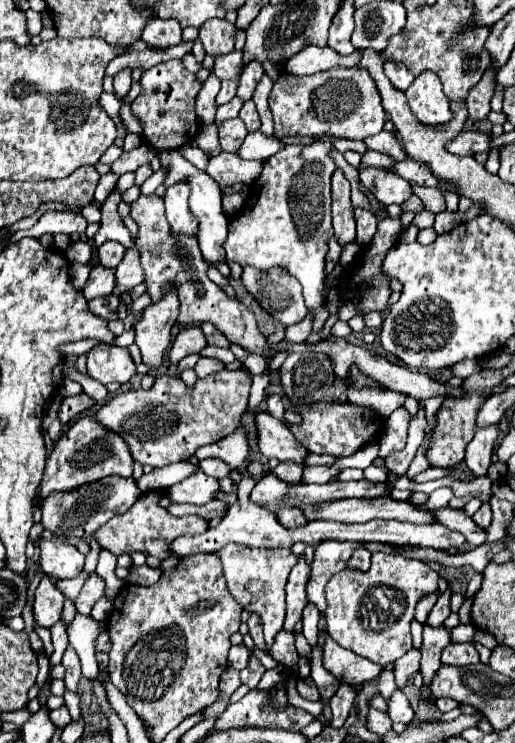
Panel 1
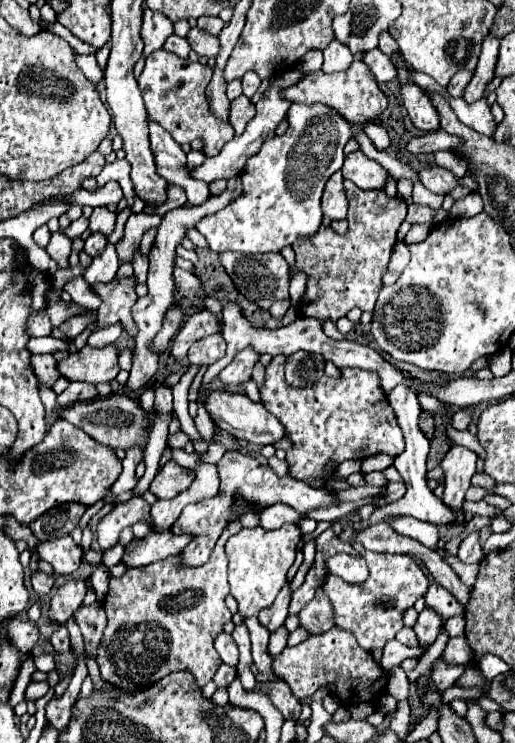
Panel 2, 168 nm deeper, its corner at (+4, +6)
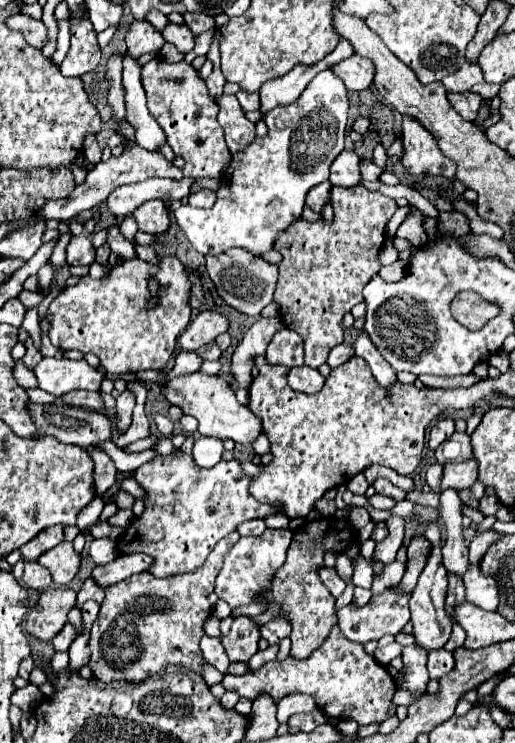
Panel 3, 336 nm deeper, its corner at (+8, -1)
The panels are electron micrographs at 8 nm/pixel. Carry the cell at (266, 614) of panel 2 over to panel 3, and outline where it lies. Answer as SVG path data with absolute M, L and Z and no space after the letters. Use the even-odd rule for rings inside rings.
M250 617L234 619L230 633L222 637L222 645L230 663L238 663L238 661L246 663L258 651L258 639L260 639L258 629L260 627Z

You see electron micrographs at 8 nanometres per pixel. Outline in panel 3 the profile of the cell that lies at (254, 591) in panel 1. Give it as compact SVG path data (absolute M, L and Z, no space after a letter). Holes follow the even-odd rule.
M288 527L266 529L260 537L240 537L224 559L224 567L216 579L216 595L224 599L230 607L256 603L258 595L264 593L264 587L270 585L276 569L284 563L290 541L292 541L292 531Z

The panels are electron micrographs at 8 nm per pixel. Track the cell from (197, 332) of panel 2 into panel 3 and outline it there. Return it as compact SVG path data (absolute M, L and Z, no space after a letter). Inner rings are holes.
M200 311L198 317L180 335L180 347L184 351L196 351L202 345L214 341L228 331L228 319L218 311Z

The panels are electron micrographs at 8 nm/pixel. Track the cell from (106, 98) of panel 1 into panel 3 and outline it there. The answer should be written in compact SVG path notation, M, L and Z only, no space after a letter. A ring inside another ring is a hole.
M62 19L62 21L58 21L58 49L54 53L54 63L56 65L62 63L62 59L68 53L68 47L70 47L70 21Z

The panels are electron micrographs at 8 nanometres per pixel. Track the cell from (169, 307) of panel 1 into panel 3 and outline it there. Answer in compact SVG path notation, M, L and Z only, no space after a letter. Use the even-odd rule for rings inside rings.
M124 391L118 399L116 399L116 421L114 427L118 429L118 433L126 433L126 429L132 423L132 409L134 409L134 393L132 391Z

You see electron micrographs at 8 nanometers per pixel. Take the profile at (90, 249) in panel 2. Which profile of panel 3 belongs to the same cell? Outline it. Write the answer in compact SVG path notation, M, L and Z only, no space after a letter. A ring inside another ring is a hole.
M74 235L66 247L66 263L68 265L92 265L94 263L94 247L90 237Z

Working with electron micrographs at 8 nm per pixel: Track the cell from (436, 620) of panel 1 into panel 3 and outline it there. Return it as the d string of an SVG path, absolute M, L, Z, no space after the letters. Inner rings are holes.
M408 645L402 651L402 661L404 661L404 669L400 671L402 689L410 691L412 699L418 699L422 693L426 693L426 683L430 679L426 671L426 649L418 645Z

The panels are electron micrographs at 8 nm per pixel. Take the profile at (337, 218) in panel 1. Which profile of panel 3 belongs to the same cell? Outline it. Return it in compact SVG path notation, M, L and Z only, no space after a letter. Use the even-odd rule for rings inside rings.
M328 181L312 187L310 195L306 195L306 207L310 207L316 213L320 213L322 207L324 207L324 203L326 203L326 199L330 197L330 189L332 189L332 185Z

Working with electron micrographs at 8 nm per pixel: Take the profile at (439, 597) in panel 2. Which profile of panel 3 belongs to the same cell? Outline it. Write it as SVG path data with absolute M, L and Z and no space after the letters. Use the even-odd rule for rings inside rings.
M430 523L424 531L424 537L434 545L432 549L432 555L428 557L428 563L410 595L412 599L412 625L414 625L414 639L420 647L424 649L442 649L444 643L450 639L450 633L452 633L452 621L448 619L446 611L444 611L444 599L446 599L446 589L448 589L448 573L442 565L442 554L440 545L440 537L442 537L442 531L436 523Z

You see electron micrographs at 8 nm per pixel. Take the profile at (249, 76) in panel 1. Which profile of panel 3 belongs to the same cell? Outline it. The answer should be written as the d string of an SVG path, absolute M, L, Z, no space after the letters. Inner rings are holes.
M238 91L236 97L238 97L238 101L240 101L240 105L242 105L244 111L256 111L260 107L260 95L258 95L258 91L256 93Z

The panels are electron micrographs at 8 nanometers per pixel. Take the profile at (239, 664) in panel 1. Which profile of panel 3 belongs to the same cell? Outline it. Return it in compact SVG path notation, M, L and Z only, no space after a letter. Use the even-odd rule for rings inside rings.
M204 635L202 641L200 641L200 651L202 651L202 657L204 657L212 667L216 667L220 673L226 673L226 671L228 671L230 661L228 661L226 651L224 651L224 647L222 647L222 643L220 643L218 637L208 637L208 635Z

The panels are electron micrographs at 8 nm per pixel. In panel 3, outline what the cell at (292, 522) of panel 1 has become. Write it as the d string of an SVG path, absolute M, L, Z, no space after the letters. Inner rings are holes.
M250 519L242 525L238 525L238 533L240 535L262 535L266 529L266 523L264 519Z

